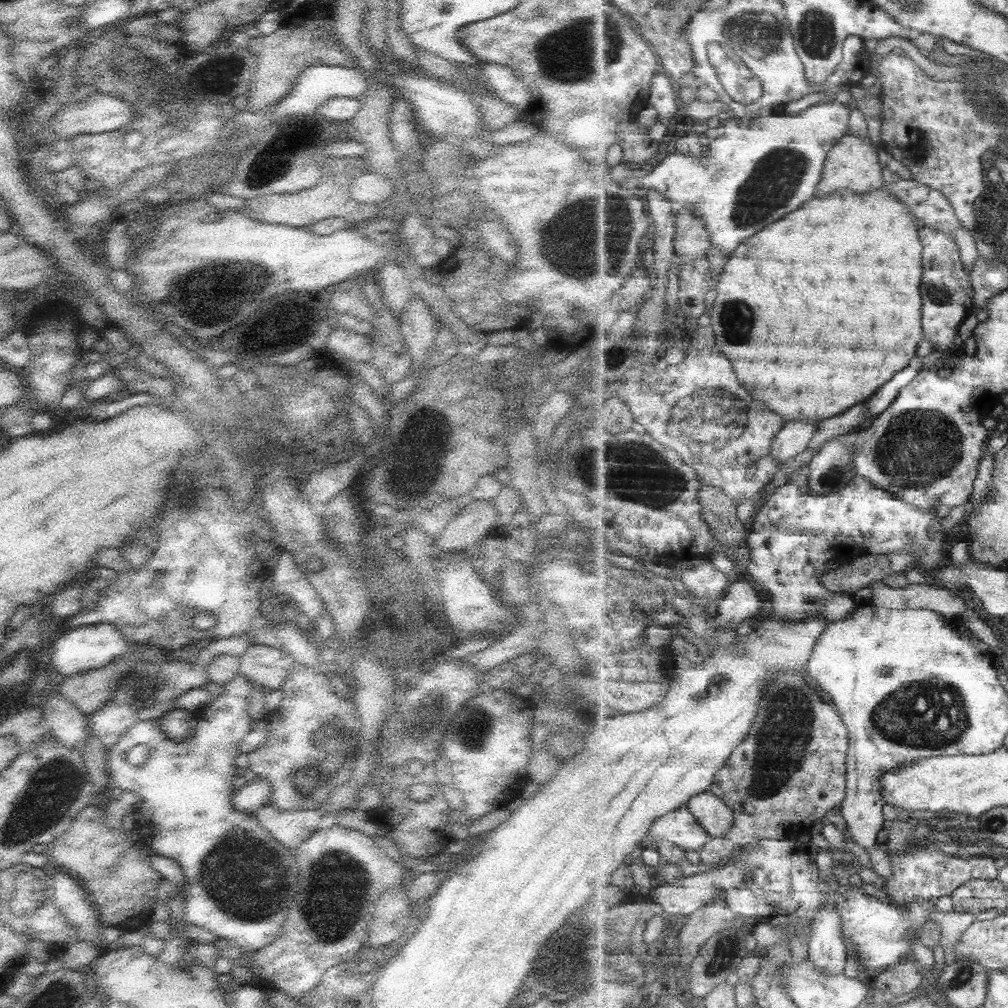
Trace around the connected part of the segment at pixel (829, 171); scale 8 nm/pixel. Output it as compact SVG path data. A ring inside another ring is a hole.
M854 132L844 135L844 138L830 151L822 179L822 192L817 192L816 198L826 198L836 192L850 190L858 194L866 194L866 192L874 192L885 187L885 169L880 162L878 151L871 138L857 136Z

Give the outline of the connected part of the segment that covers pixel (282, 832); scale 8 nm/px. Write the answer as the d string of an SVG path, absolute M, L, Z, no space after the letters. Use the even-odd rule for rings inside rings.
M270 804L260 808L255 816L258 823L278 839L280 844L293 850L306 838L310 838L312 833L320 828L321 822L325 822L324 812L320 809L284 811Z

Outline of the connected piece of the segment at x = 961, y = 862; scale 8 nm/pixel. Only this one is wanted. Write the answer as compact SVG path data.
M910 846L904 852L891 857L893 875L886 880L889 898L900 904L912 902L938 902L944 896L954 894L960 887L970 883L970 880L997 880L1000 868L996 858L990 856L974 856L968 860L948 856L938 848L926 846Z

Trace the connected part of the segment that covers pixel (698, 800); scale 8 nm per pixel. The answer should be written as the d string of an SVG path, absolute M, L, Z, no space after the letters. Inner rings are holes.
M711 790L690 800L686 807L701 821L702 826L714 839L724 838L729 834L737 820L733 808L715 796Z

